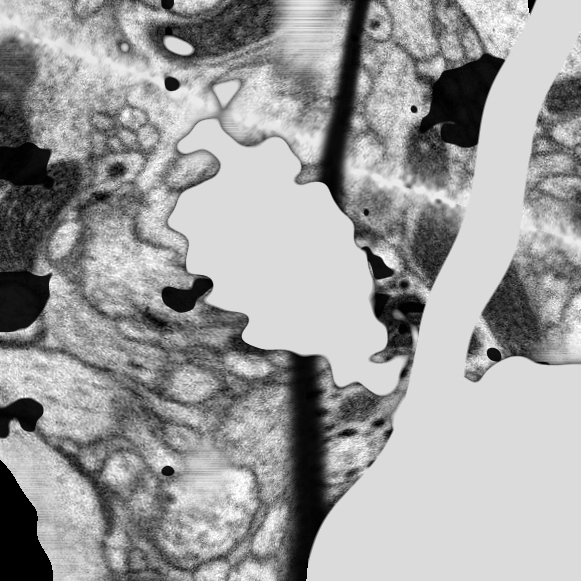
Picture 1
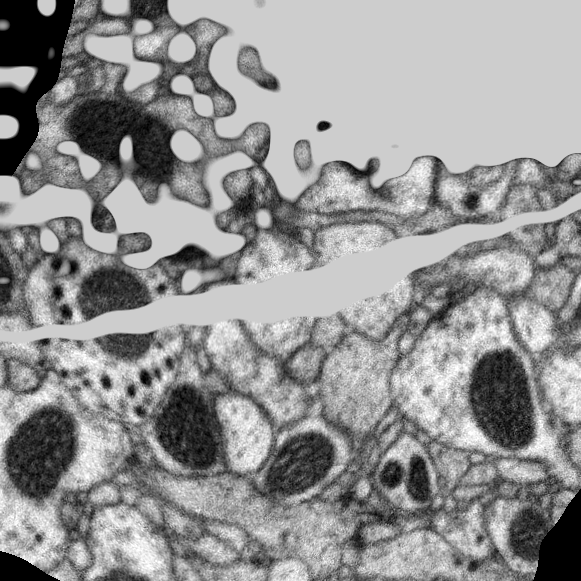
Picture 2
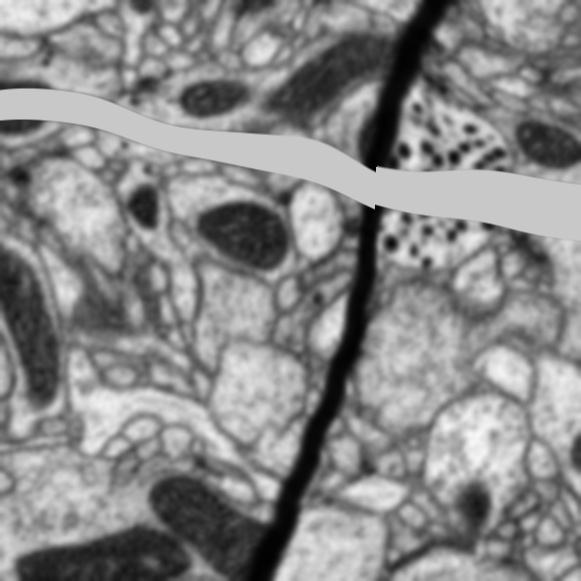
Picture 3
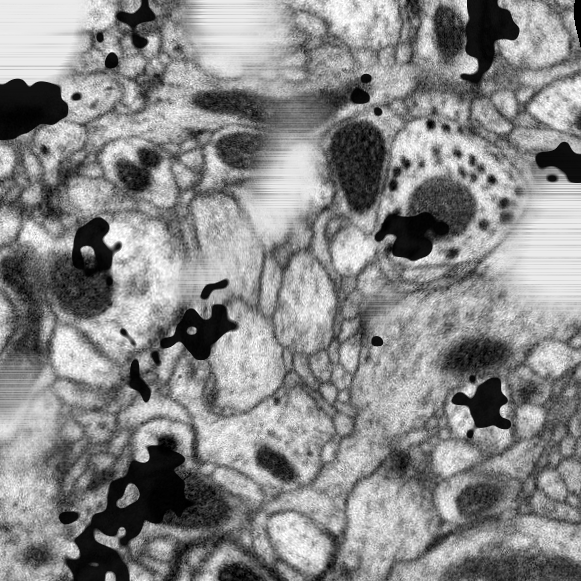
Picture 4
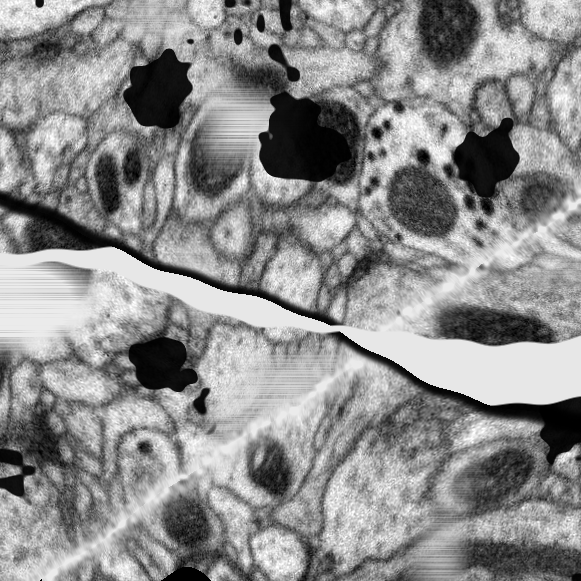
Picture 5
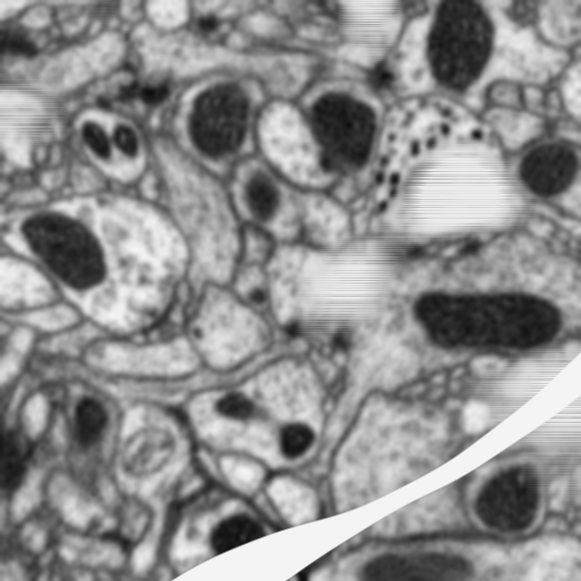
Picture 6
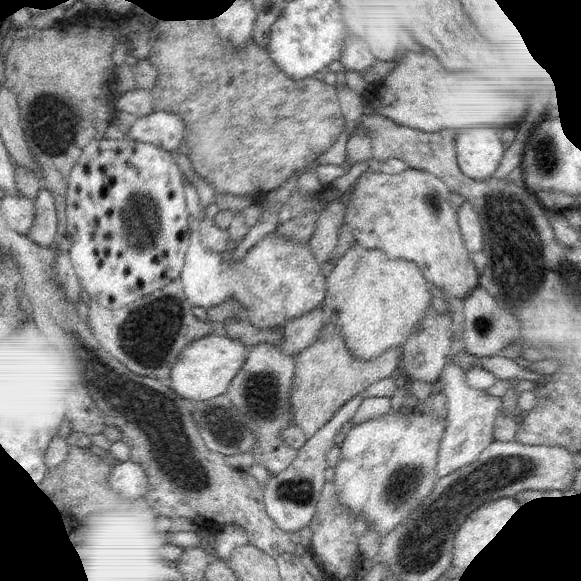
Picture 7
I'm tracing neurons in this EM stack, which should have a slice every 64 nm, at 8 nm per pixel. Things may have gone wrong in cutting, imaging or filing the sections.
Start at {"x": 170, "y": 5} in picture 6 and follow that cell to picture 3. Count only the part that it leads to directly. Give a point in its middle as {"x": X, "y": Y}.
{"x": 263, "y": 49}

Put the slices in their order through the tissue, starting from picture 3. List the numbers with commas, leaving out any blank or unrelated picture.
3, 1, 7, 4, 5, 2, 6

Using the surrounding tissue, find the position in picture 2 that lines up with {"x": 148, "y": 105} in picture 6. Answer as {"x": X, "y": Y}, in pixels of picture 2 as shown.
{"x": 350, "y": 495}

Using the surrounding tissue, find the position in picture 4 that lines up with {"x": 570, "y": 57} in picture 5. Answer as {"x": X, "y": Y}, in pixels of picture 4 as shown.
{"x": 547, "y": 82}

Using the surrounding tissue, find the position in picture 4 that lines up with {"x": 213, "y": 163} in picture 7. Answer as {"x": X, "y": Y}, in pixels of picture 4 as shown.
{"x": 420, "y": 307}

